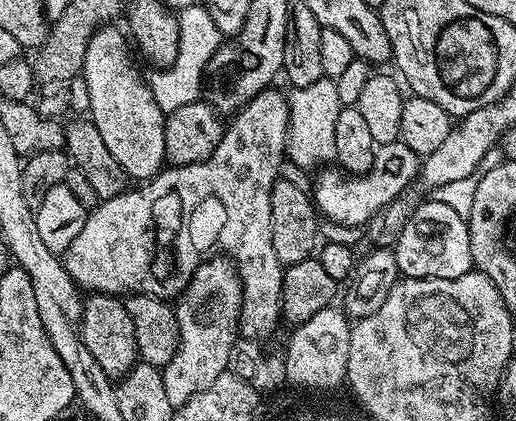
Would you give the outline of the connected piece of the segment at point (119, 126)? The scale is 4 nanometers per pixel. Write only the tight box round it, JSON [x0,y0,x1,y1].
[82,23,166,182]

